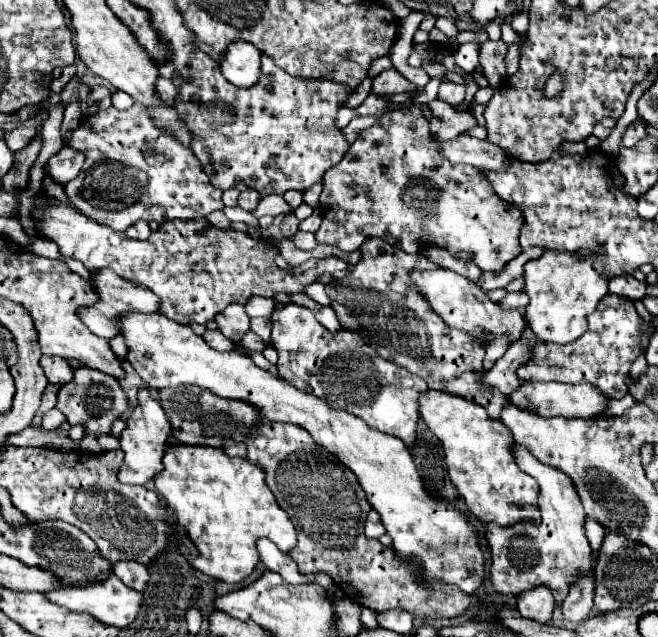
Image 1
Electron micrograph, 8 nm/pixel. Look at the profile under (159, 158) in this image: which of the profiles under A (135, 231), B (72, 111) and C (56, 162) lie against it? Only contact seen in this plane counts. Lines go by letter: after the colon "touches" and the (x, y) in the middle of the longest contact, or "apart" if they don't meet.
A: touches (135, 222)
B: touches (75, 128)
C: touches (83, 161)

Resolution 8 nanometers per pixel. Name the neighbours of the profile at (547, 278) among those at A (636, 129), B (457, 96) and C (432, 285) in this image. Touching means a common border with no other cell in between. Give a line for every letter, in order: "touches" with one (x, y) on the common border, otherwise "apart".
A: apart
B: apart
C: touches (524, 318)

